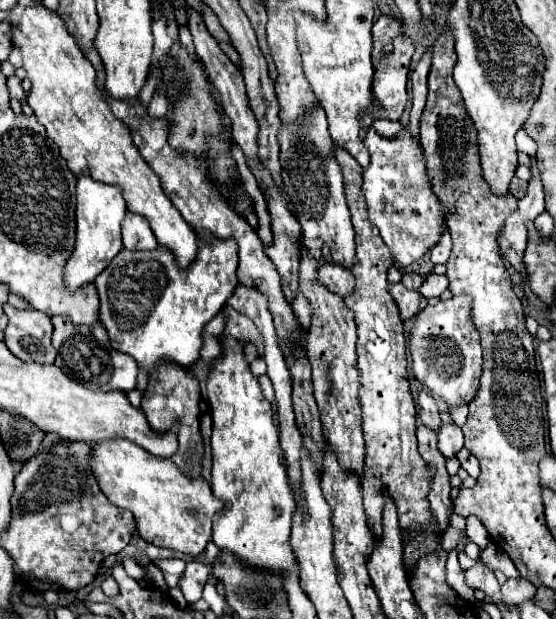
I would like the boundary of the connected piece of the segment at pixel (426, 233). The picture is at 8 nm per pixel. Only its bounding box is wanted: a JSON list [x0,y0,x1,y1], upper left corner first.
[361,126,447,266]

